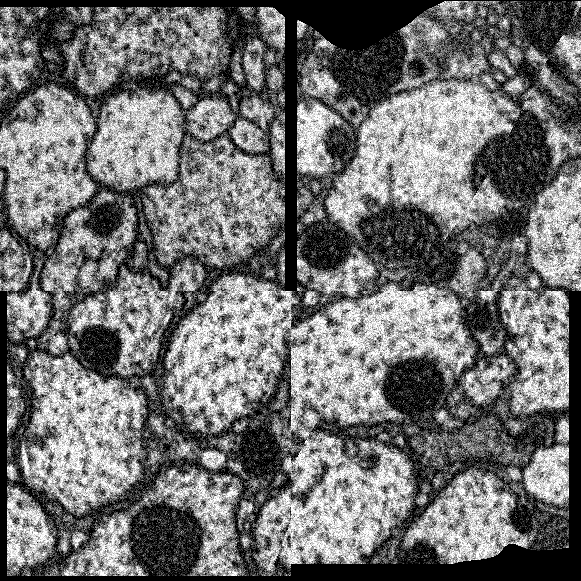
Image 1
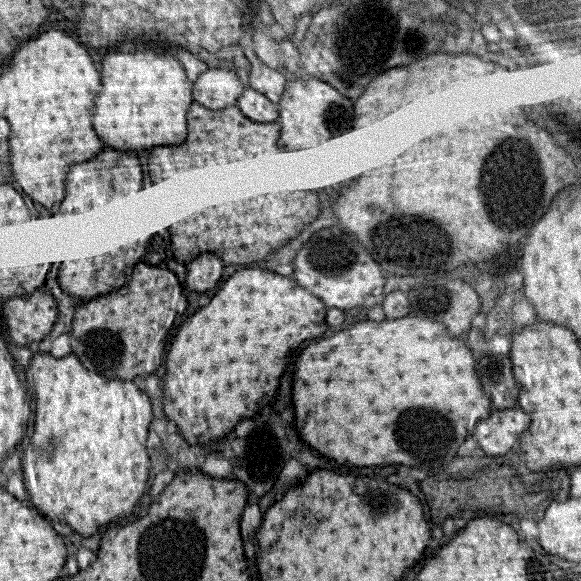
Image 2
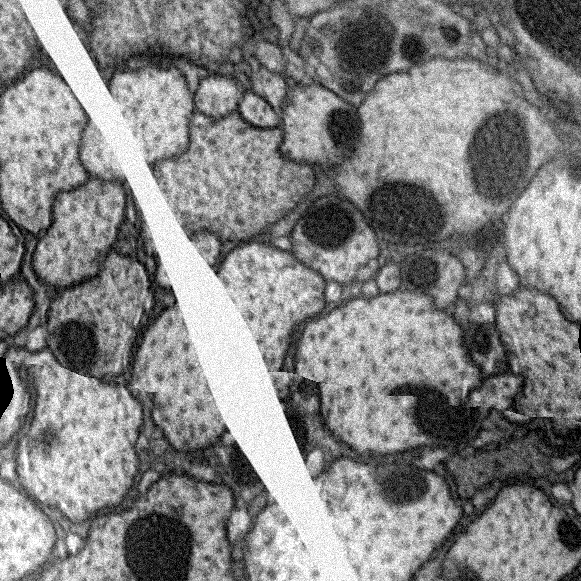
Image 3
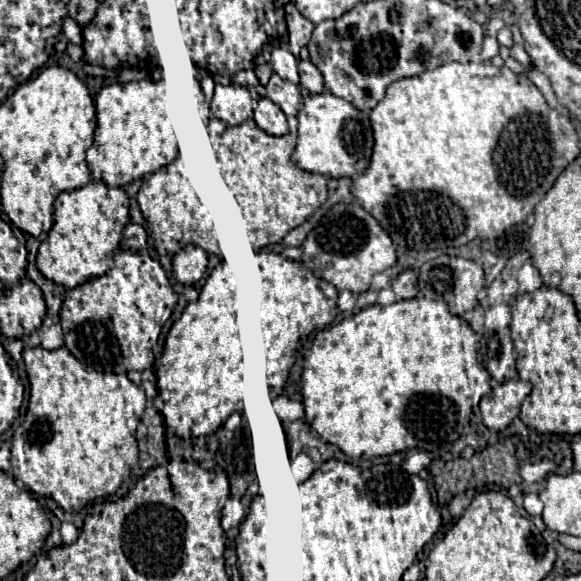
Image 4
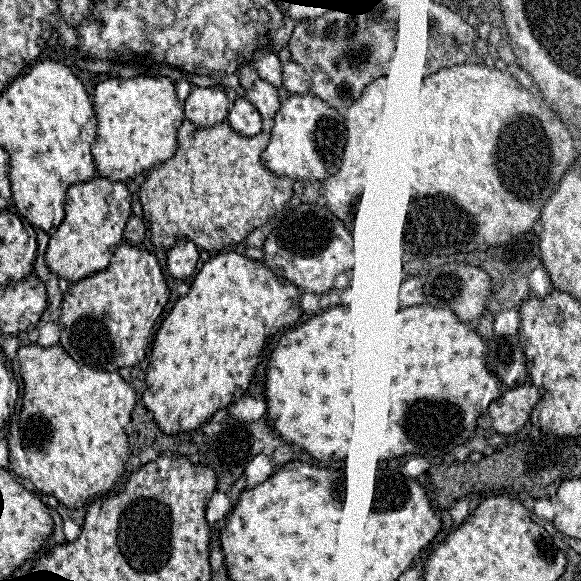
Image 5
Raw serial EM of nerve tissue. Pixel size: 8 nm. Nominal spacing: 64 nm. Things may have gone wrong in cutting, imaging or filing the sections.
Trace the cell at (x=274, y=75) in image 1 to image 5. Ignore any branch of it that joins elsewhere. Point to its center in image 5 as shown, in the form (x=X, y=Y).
(x=296, y=81)

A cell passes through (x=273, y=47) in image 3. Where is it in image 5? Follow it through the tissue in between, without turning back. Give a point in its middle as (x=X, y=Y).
(x=270, y=68)

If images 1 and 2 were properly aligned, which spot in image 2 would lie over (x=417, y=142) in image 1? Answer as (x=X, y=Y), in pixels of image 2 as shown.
(x=423, y=147)

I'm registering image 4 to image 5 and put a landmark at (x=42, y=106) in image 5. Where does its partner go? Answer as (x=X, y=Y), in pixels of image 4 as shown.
(x=45, y=112)

